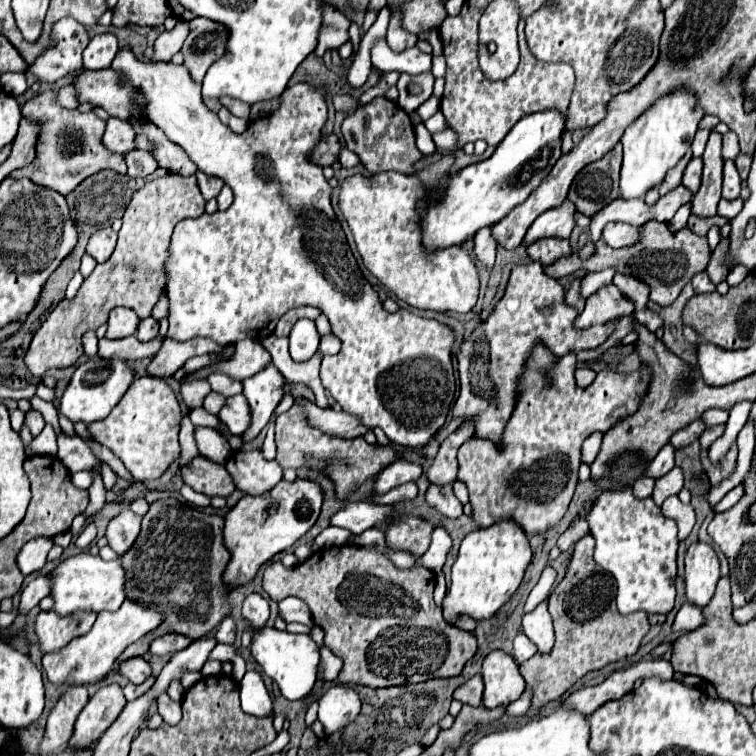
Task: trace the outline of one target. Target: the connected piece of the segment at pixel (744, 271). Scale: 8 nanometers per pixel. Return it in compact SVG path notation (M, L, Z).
M737 265L729 271L726 281L730 287L736 286L740 284L749 273L750 271L745 266Z

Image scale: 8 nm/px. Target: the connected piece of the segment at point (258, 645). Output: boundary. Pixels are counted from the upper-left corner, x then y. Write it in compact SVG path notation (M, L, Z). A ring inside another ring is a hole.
M276 628L252 630L252 634L254 634L252 656L262 666L264 674L270 676L278 684L280 694L286 700L306 698L316 682L318 664L320 664L320 652L318 652L316 642L308 634L290 634L290 632L280 632Z

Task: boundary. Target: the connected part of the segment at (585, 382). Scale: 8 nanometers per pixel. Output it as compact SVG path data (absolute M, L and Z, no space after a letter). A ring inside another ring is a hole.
M578 368L576 370L576 384L578 386L590 386L594 382L594 376L596 376L596 372L590 368Z

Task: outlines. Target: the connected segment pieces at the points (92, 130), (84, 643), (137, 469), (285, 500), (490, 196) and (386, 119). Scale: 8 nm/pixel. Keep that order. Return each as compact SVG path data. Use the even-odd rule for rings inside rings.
M50 88L50 90L36 94L22 106L22 116L30 122L40 124L38 154L28 166L24 166L22 170L14 170L10 176L14 176L14 178L26 176L40 186L52 188L52 190L60 192L62 196L68 196L70 192L74 192L74 188L78 188L78 184L82 184L82 180L86 180L86 176L92 176L100 170L114 170L114 172L124 174L126 172L124 154L110 152L102 144L102 132L106 130L106 122L100 120L92 112L84 114L78 110L62 108L56 102L56 96L58 96L58 90ZM66 140L68 140L68 154L66 154L66 146L64 146Z
M126 598L120 610L100 612L88 634L74 638L66 648L62 648L62 652L52 652L42 658L48 680L52 684L84 684L84 686L100 682L112 670L112 664L124 652L124 648L134 644L150 630L158 628L158 624L162 624L162 612L158 612L156 608L144 608L142 604L136 604L134 600Z
M142 376L132 382L118 408L114 408L106 420L88 426L88 434L92 440L112 450L136 480L154 480L160 478L180 454L180 418L182 410L174 390L162 378Z
M296 478L294 482L282 480L270 492L260 496L244 496L224 518L224 544L232 554L224 572L224 582L228 588L232 590L240 584L248 584L264 562L268 562L278 552L288 550L300 536L304 536L314 526L322 502L322 488L316 482L304 478Z
M558 110L528 114L514 124L514 128L508 132L508 136L500 142L500 146L488 160L472 164L472 166L444 178L442 180L444 190L442 190L442 198L438 200L438 204L424 204L424 208L418 208L420 216L422 216L422 242L426 244L426 248L440 250L440 248L462 244L466 238L474 236L480 228L496 224L514 206L522 204L530 196L530 192L536 190L538 184L550 174L552 166L562 156L560 146L562 146L564 130L566 130L566 114L562 114Z
M378 96L368 106L350 112L342 124L342 134L346 148L360 158L362 166L370 174L380 174L388 170L414 174L416 162L422 158L420 150L414 144L414 126L408 114L402 108L398 108L398 104L386 100L384 96Z

